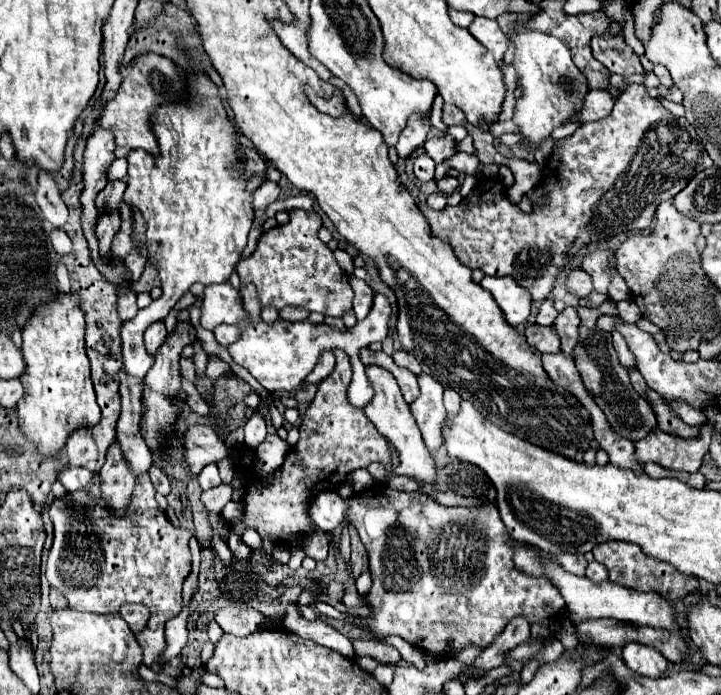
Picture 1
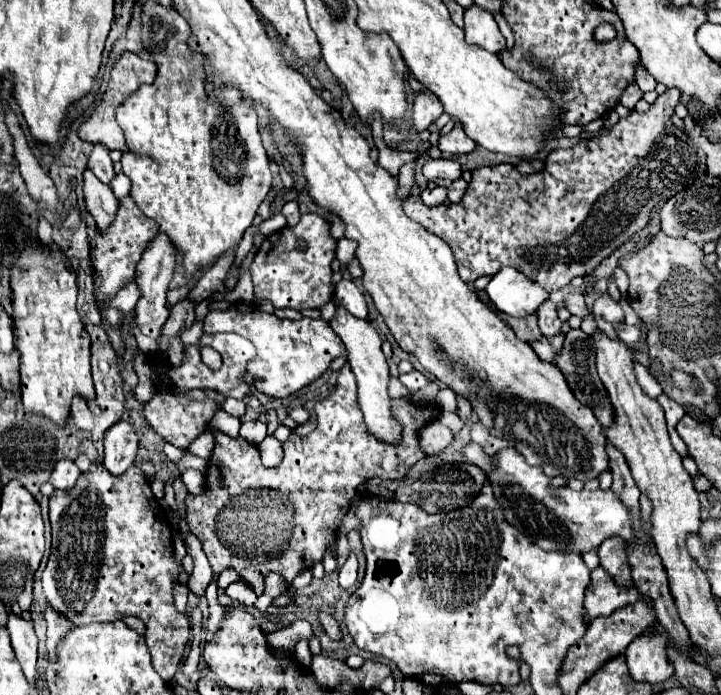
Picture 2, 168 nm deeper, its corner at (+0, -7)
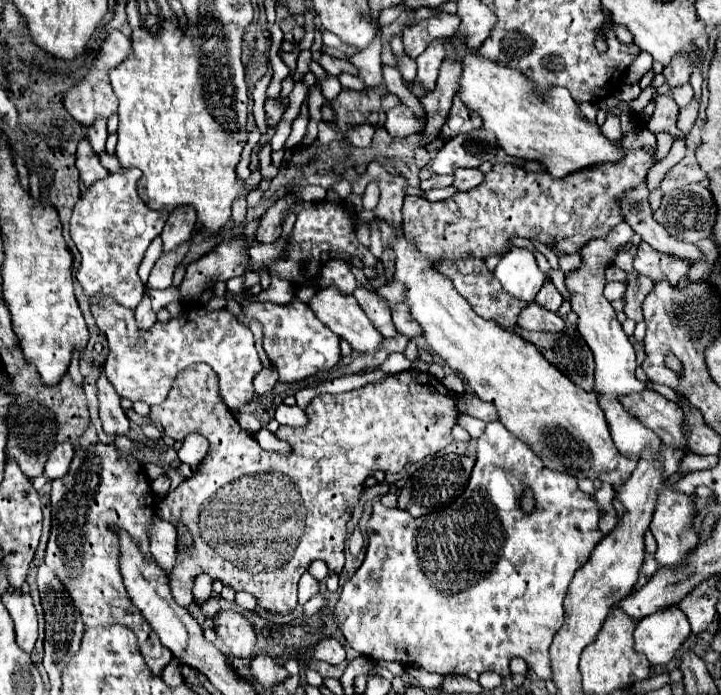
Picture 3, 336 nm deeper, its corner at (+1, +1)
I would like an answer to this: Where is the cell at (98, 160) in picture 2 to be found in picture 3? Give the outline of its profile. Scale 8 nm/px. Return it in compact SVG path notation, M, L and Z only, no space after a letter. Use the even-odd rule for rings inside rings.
M97 117L97 121L87 127L87 137L91 141L93 151L101 153L105 149L105 141L107 141L107 121L103 117Z

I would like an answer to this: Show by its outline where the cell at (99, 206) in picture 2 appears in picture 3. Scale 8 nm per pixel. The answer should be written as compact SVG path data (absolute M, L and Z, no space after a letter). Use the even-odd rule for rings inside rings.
M83 137L77 147L77 169L81 173L81 181L85 187L89 187L93 181L105 177L109 171L99 163L99 157L93 153L89 139Z

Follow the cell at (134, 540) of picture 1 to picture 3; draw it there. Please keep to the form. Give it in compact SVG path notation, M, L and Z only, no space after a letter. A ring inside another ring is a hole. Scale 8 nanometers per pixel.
M113 443L79 447L75 451L67 477L53 481L51 507L53 527L45 551L45 565L65 585L81 609L81 617L87 627L119 623L133 629L147 667L155 675L161 675L173 655L161 645L159 637L151 631L141 611L131 603L119 573L119 541L117 535L107 527L113 523L125 529L137 541L143 553L151 557L147 527L151 515L157 509L157 499L149 485L145 469L135 457L121 455Z

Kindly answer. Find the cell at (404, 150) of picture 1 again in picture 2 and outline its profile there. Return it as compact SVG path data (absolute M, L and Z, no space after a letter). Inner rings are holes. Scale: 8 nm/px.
M416 93L414 105L412 105L412 129L410 133L422 133L426 131L440 115L442 115L442 103L432 93Z

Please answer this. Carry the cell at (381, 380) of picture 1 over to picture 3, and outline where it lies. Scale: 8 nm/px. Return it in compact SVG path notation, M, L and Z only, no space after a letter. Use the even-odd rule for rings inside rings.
M317 289L317 293L311 297L311 301L307 305L317 315L317 319L323 325L327 325L333 333L337 333L337 337L345 339L353 347L353 351L375 353L379 349L379 345L381 345L383 339L381 339L379 331L371 325L369 317L359 307L359 303L357 303L357 299L353 295L345 295L339 289Z

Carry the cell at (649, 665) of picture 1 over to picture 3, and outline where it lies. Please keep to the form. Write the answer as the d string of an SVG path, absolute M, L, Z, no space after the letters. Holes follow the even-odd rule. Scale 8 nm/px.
M673 605L661 613L653 613L637 621L635 651L647 655L651 665L665 665L689 637L691 627L683 611Z

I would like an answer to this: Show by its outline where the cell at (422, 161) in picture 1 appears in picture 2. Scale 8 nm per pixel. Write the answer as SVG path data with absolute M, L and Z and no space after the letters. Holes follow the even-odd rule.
M430 159L422 167L422 173L428 181L434 181L436 185L442 185L442 187L448 187L450 183L454 183L462 175L460 165L454 159L436 159L436 161Z

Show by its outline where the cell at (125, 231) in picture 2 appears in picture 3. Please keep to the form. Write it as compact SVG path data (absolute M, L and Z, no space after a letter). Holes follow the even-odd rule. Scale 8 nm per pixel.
M121 167L121 171L109 173L105 179L95 181L85 189L85 193L81 193L71 217L71 239L81 253L81 265L77 271L79 285L87 291L87 295L95 295L97 291L113 295L129 309L135 309L145 293L137 267L143 261L149 243L161 235L161 229L169 217L165 209L153 211L141 201L137 181L137 169Z

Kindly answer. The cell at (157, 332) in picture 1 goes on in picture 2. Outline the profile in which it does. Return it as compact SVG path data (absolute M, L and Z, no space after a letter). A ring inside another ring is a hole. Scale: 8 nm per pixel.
M158 233L154 237L154 241L150 241L150 245L146 247L140 263L136 265L136 285L142 293L138 305L136 305L136 323L140 327L140 331L152 339L160 337L162 325L166 323L170 311L166 305L166 291L168 291L168 283L174 275L174 267L176 267L176 251L174 245L170 243L170 239L164 233Z

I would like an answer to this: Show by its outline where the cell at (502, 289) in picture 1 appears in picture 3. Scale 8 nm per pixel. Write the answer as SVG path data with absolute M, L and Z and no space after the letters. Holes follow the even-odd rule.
M509 249L503 253L495 277L501 281L503 289L517 299L531 303L545 283L545 273L539 269L535 255L529 249Z

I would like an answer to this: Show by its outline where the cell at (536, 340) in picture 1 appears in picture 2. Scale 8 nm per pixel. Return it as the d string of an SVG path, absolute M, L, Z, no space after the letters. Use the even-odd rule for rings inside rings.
M498 313L516 333L518 339L522 339L524 343L532 343L532 341L538 341L542 337L540 329L538 329L538 323L536 323L536 315L530 315L530 317L524 317L524 319L512 319L504 313Z

